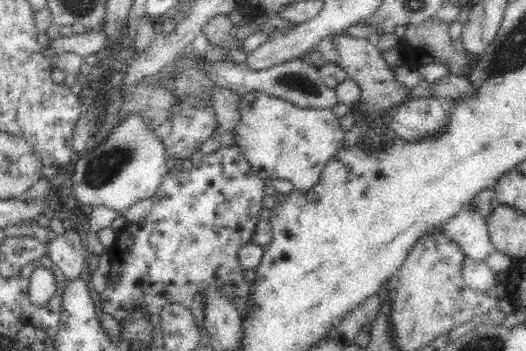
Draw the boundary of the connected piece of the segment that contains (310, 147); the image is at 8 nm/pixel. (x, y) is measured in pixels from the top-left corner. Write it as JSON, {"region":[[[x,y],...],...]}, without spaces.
{"region":[[[252,92],[240,98],[242,118],[236,130],[236,145],[242,150],[246,159],[250,161],[254,171],[265,178],[286,178],[293,184],[293,188],[301,191],[308,190],[318,182],[319,175],[326,166],[328,159],[334,157],[342,148],[347,131],[342,127],[341,119],[337,118],[331,108],[298,108],[285,100],[270,98],[259,92]]]}

